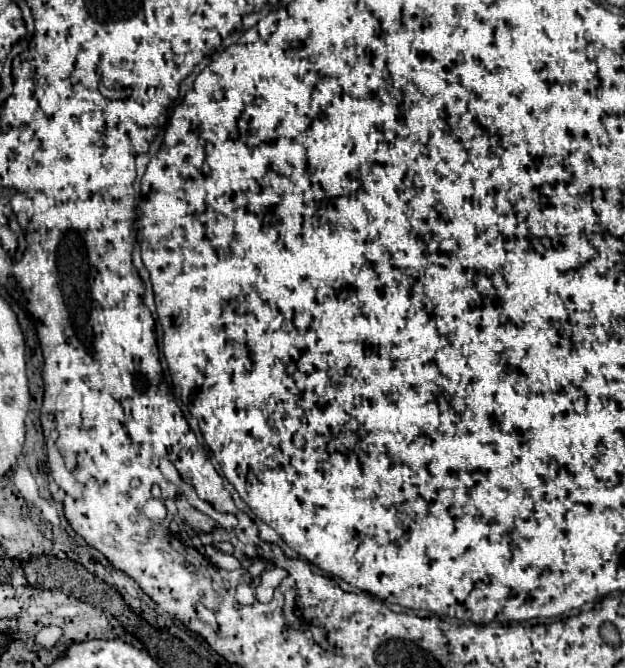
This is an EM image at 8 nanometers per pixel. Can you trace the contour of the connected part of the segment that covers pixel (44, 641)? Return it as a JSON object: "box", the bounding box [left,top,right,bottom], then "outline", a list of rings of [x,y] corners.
{"box":[36,626,62,648],"outline":[[[44,626],[36,634],[36,642],[42,644],[42,646],[46,646],[46,648],[52,648],[58,642],[60,636],[62,636],[62,628],[60,626]]]}

